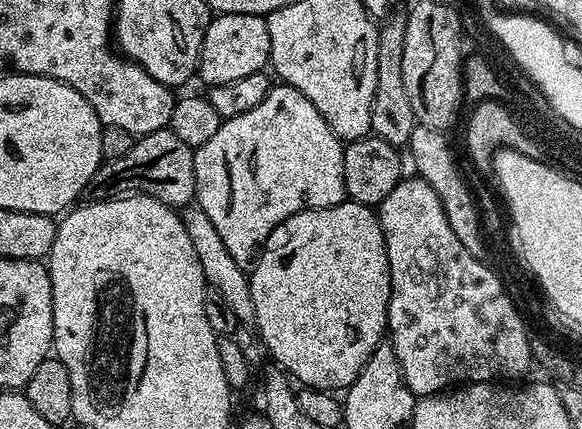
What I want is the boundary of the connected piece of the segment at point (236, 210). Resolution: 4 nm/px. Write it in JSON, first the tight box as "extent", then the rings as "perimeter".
{"extent":[195,83,346,269],"perimeter":[[[283,83],[273,84],[266,99],[262,99],[258,107],[246,111],[246,115],[238,115],[229,121],[221,120],[218,132],[210,138],[210,143],[195,150],[195,154],[195,204],[210,215],[226,251],[230,251],[234,263],[243,269],[248,269],[267,246],[274,227],[303,209],[334,207],[346,199],[342,175],[344,145],[334,131],[330,131],[318,107],[314,107],[302,91]]]}

